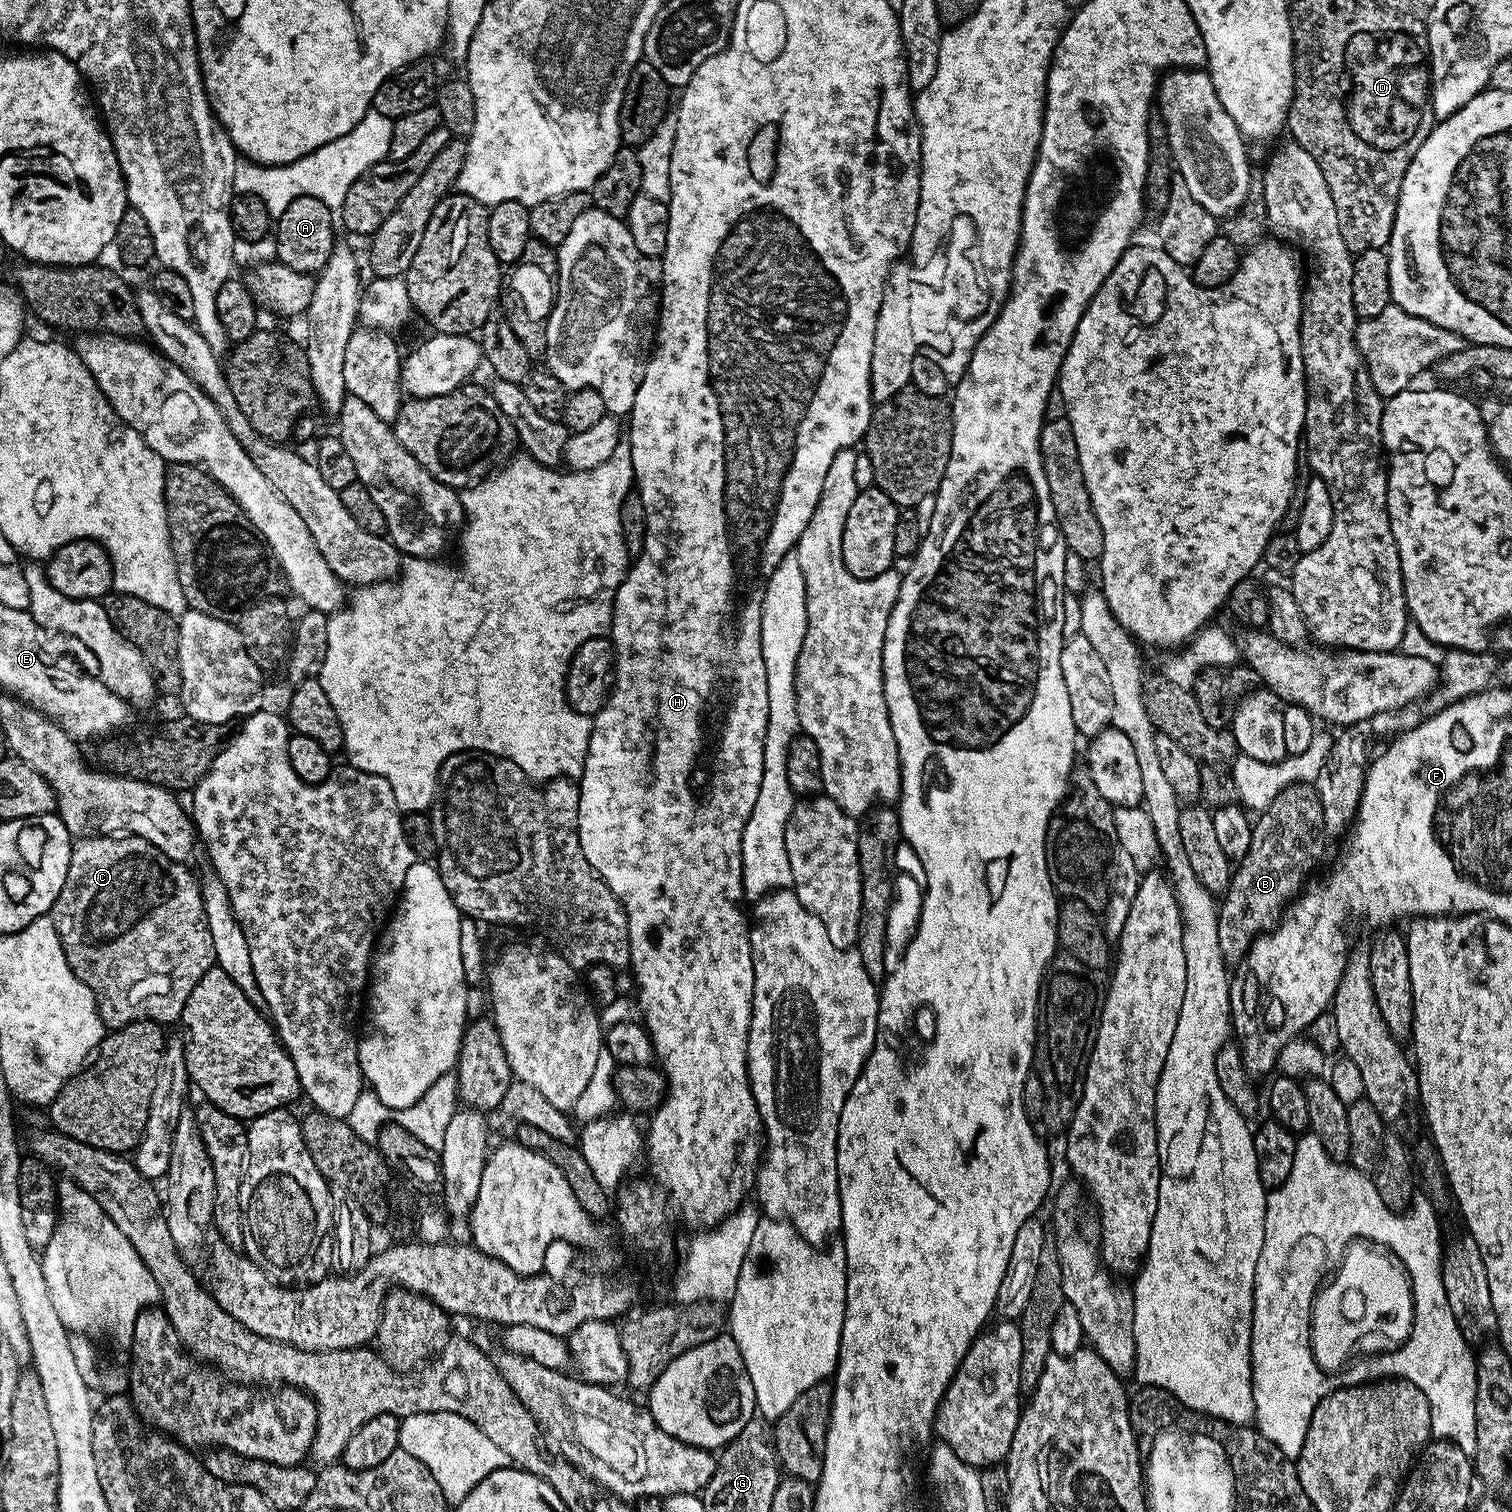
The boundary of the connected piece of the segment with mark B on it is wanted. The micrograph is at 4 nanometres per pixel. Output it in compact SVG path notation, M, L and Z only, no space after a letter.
M1311 783L1284 788L1257 816L1260 817L1255 817L1252 825L1250 850L1235 865L1232 883L1218 904L1218 946L1228 966L1239 965L1256 939L1279 924L1288 905L1309 883L1308 875L1324 852L1317 837L1322 832L1322 806Z

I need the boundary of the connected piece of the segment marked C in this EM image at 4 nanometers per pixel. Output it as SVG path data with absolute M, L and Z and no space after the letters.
M123 834L119 836L86 836L77 839L72 845L70 866L66 870L66 882L62 882L62 890L55 902L52 903L50 915L70 970L74 970L76 977L94 994L98 1014L109 1029L115 1030L139 1020L152 1020L161 1026L169 1026L168 1024L174 1023L175 1020L177 1023L183 1017L186 998L190 998L190 990L194 990L194 986L198 986L202 974L206 974L206 970L210 970L214 966L216 955L212 949L210 926L206 922L204 913L204 899L200 893L198 880L188 873L188 866L187 863L173 858L165 849L146 842L146 838L137 836Z

